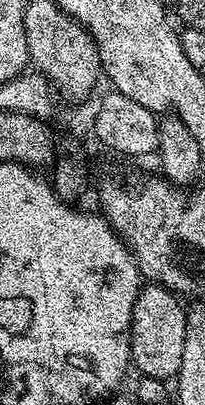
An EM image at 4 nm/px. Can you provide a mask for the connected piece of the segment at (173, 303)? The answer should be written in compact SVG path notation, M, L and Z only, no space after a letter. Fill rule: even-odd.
M146 283L139 288L138 298L134 304L132 319L130 320L130 359L133 368L135 370L138 368L146 377L170 377L170 379L174 379L178 376L183 358L188 316L187 310L182 310L181 303L183 304L175 294L162 285Z

